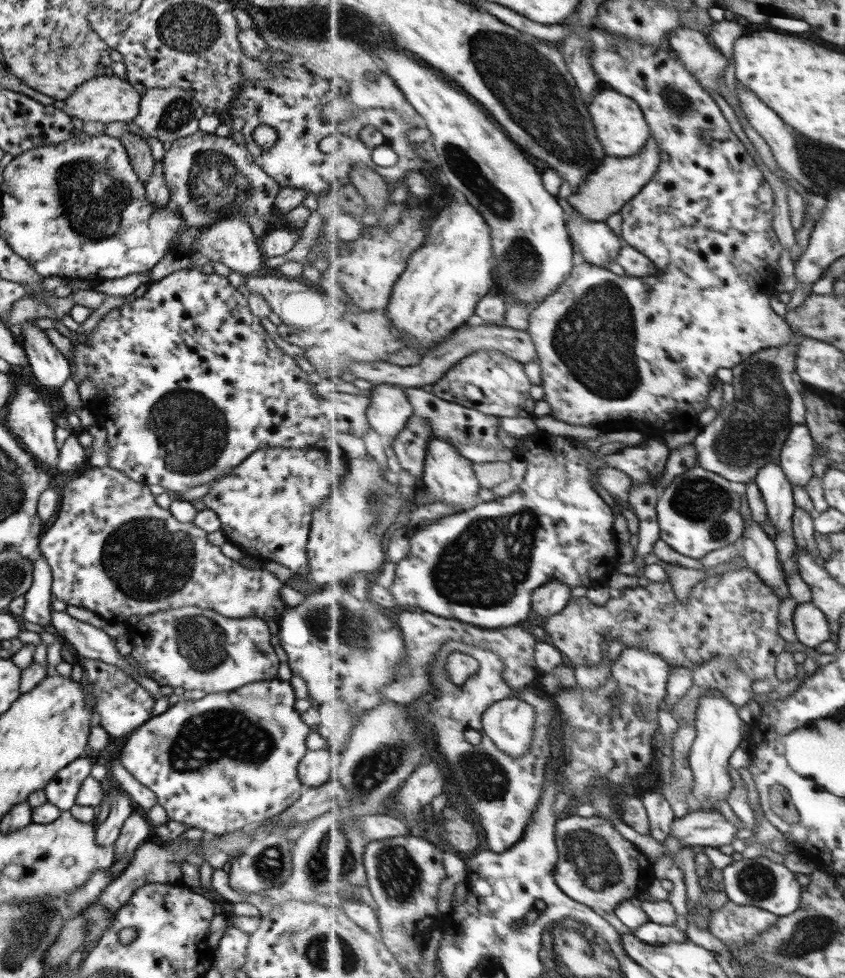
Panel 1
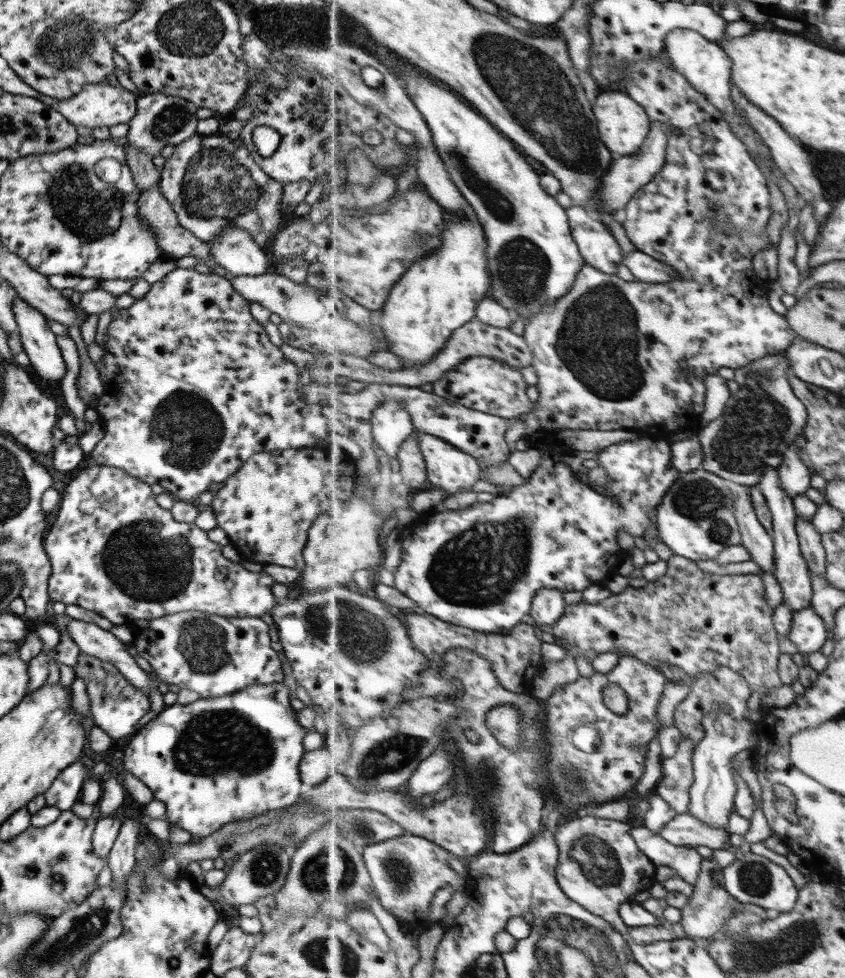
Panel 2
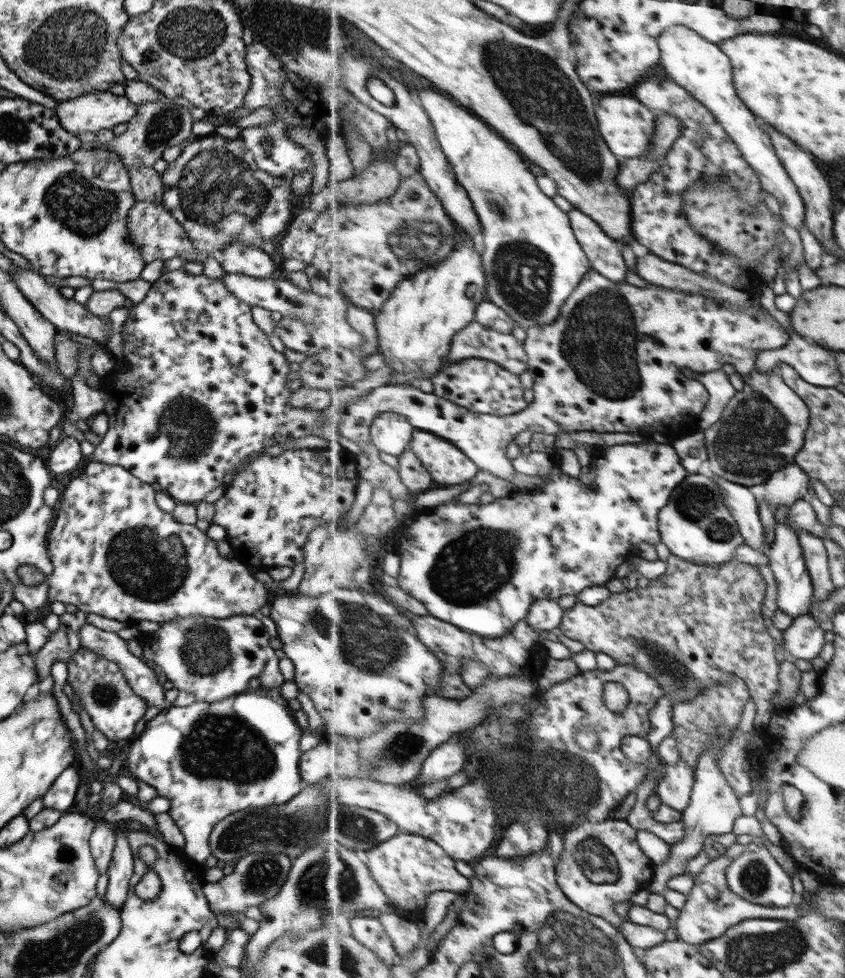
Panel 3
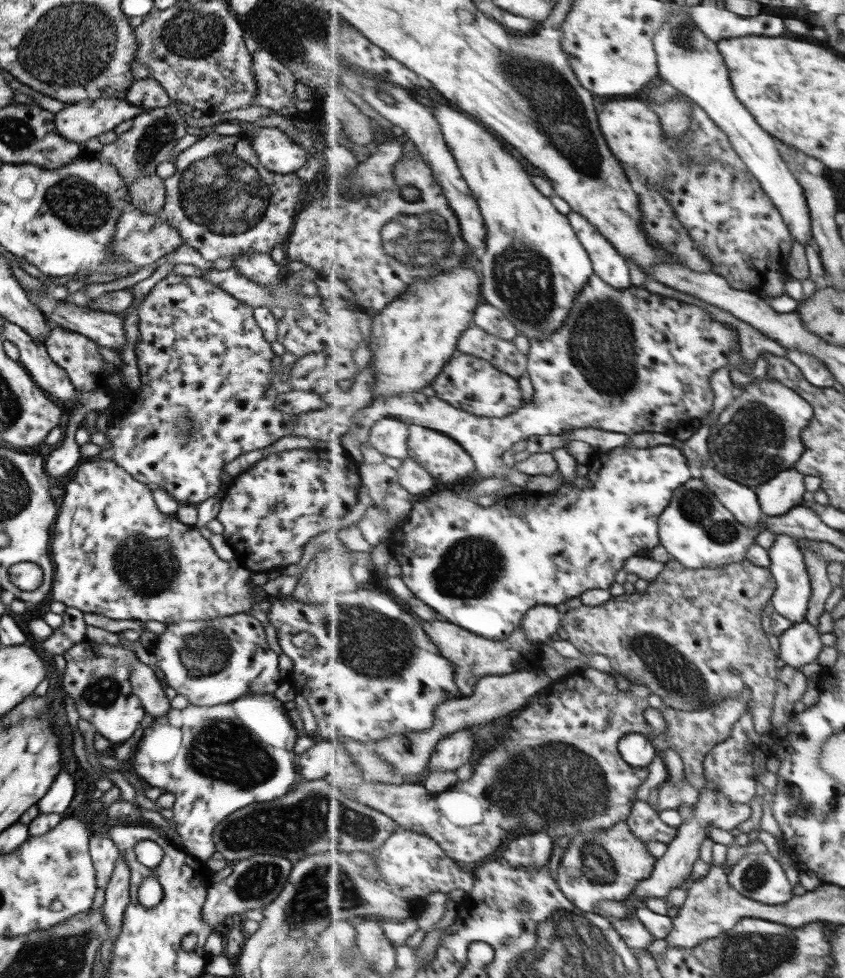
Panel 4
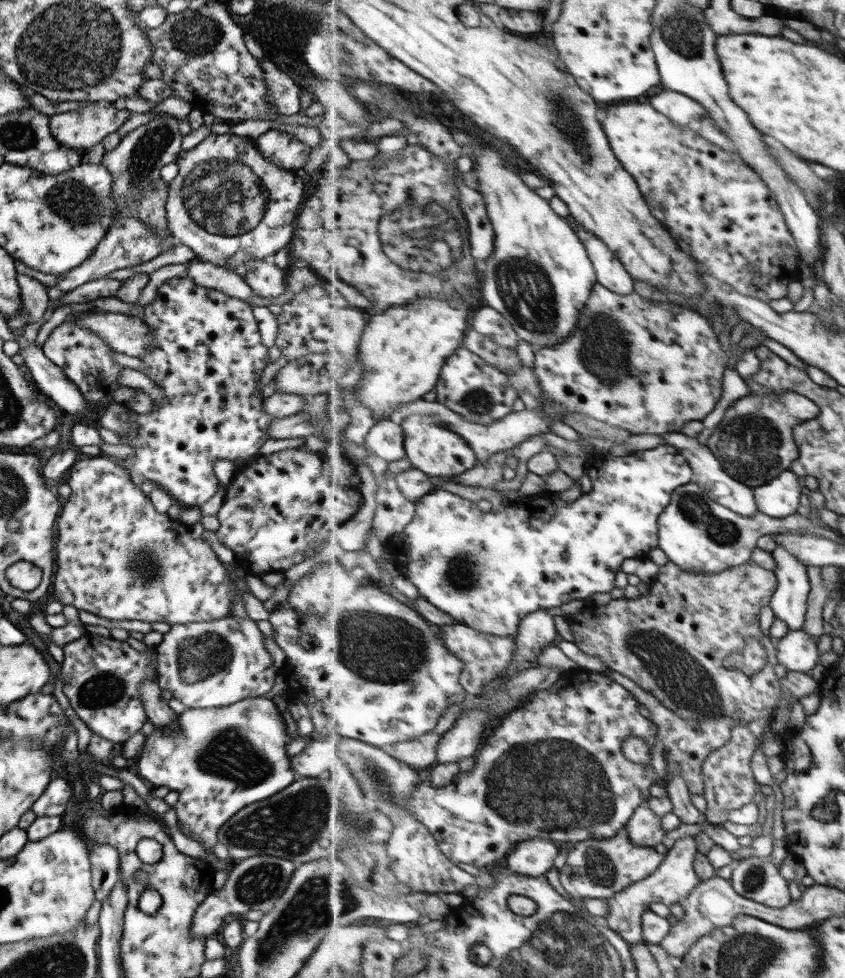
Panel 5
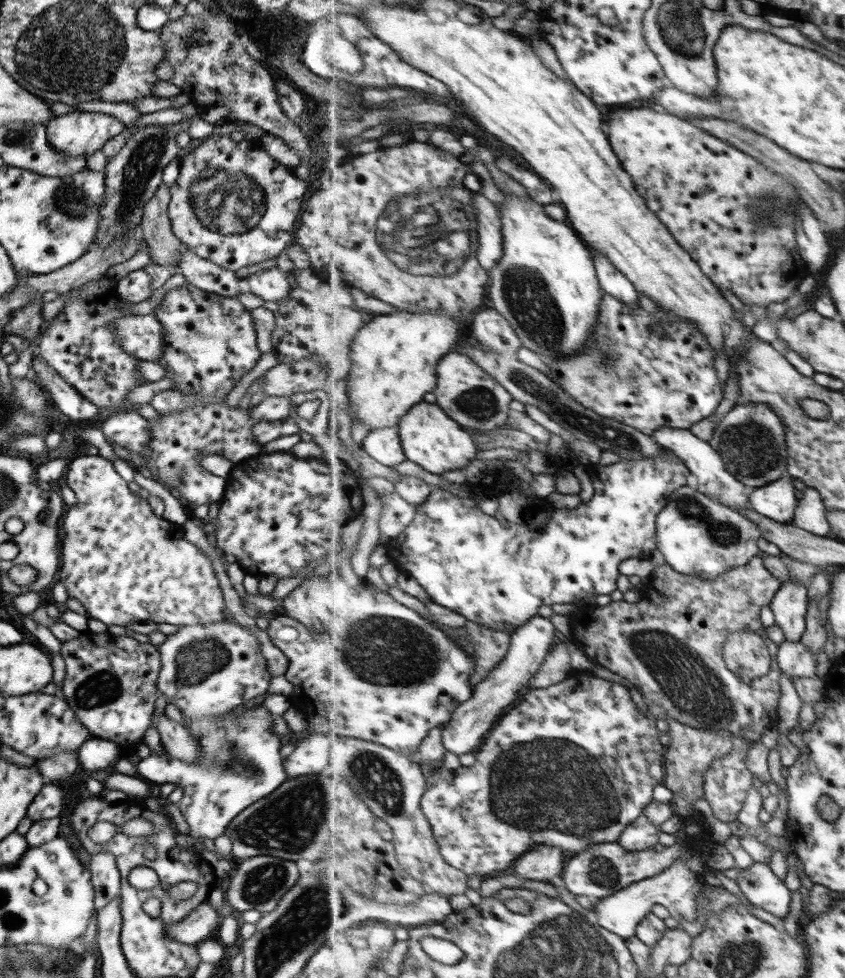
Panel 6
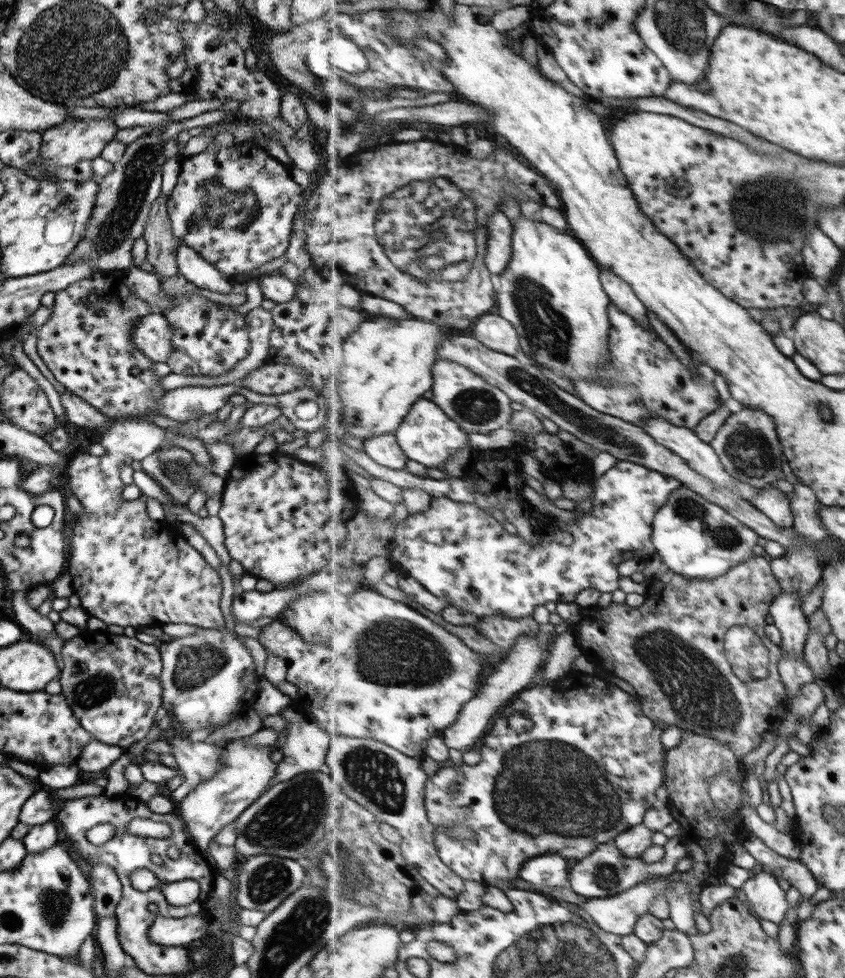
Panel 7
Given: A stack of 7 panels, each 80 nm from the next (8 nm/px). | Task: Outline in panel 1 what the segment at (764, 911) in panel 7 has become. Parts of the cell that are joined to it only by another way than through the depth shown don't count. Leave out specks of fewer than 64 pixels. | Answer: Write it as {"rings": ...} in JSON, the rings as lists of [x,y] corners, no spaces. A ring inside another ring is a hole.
{"rings":[[[764,856],[742,858],[738,862],[733,861],[721,872],[724,886],[723,891],[731,902],[743,906],[763,907],[778,917],[793,914],[800,908],[804,886],[797,882],[797,874],[791,872],[784,864],[777,864],[777,862],[773,862],[773,860],[769,860],[769,858]]]}

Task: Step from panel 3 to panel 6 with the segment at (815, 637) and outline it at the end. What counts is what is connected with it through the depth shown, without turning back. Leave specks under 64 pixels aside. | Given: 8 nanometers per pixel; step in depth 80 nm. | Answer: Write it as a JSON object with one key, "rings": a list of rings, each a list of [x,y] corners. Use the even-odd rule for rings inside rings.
{"rings":[[[786,640],[780,645],[777,662],[782,672],[791,678],[809,678],[817,674],[817,662],[815,655],[808,649],[808,646],[800,640],[791,642]]]}

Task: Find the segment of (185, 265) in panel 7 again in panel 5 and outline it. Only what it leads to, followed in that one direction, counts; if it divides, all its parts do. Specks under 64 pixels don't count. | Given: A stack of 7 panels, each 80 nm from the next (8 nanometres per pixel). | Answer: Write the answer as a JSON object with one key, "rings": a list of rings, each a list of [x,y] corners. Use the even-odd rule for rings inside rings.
{"rings":[[[197,258],[186,263],[186,276],[192,278],[197,286],[218,290],[231,298],[244,301],[254,295],[244,278],[237,275],[232,268],[218,267]]]}

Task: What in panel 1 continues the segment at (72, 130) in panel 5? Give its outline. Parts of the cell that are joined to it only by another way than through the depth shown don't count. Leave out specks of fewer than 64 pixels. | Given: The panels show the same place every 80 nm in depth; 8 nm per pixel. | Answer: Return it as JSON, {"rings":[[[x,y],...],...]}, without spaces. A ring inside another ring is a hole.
{"rings":[[[101,75],[82,82],[64,101],[62,111],[83,122],[129,122],[138,115],[139,94],[127,80],[115,75]]]}

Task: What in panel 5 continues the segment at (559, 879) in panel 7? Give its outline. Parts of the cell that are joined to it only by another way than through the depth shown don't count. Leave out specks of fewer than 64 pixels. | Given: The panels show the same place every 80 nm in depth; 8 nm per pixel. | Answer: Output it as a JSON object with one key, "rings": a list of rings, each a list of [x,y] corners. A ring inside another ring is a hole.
{"rings":[[[543,838],[525,842],[511,853],[509,869],[527,876],[545,876],[555,866],[559,848],[557,844]]]}

